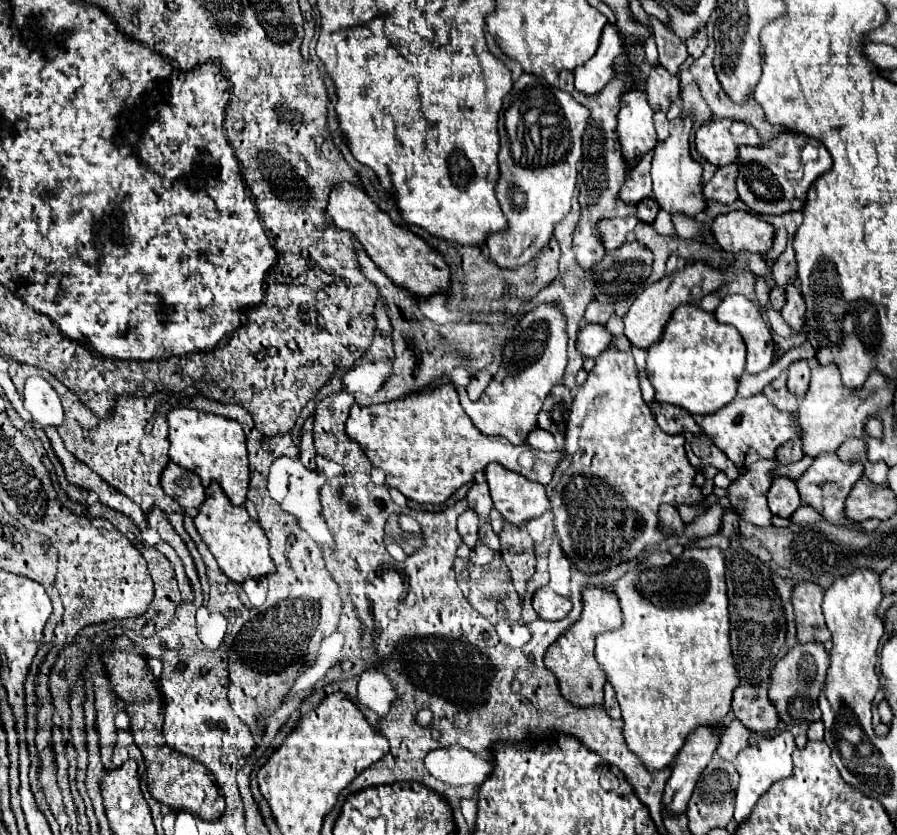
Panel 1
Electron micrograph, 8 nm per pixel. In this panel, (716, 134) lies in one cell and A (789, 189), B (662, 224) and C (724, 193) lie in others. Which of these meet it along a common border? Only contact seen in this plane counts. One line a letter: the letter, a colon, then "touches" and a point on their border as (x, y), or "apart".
A: touches (745, 144)
B: apart
C: touches (725, 164)

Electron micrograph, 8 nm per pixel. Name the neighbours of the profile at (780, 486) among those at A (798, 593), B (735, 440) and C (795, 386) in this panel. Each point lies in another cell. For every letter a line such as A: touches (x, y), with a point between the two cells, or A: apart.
A: apart
B: apart
C: apart

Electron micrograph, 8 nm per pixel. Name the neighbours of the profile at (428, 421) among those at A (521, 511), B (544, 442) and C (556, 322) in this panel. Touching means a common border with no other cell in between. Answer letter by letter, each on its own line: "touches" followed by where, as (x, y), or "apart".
A: touches (506, 468)
B: touches (538, 448)
C: touches (475, 425)

